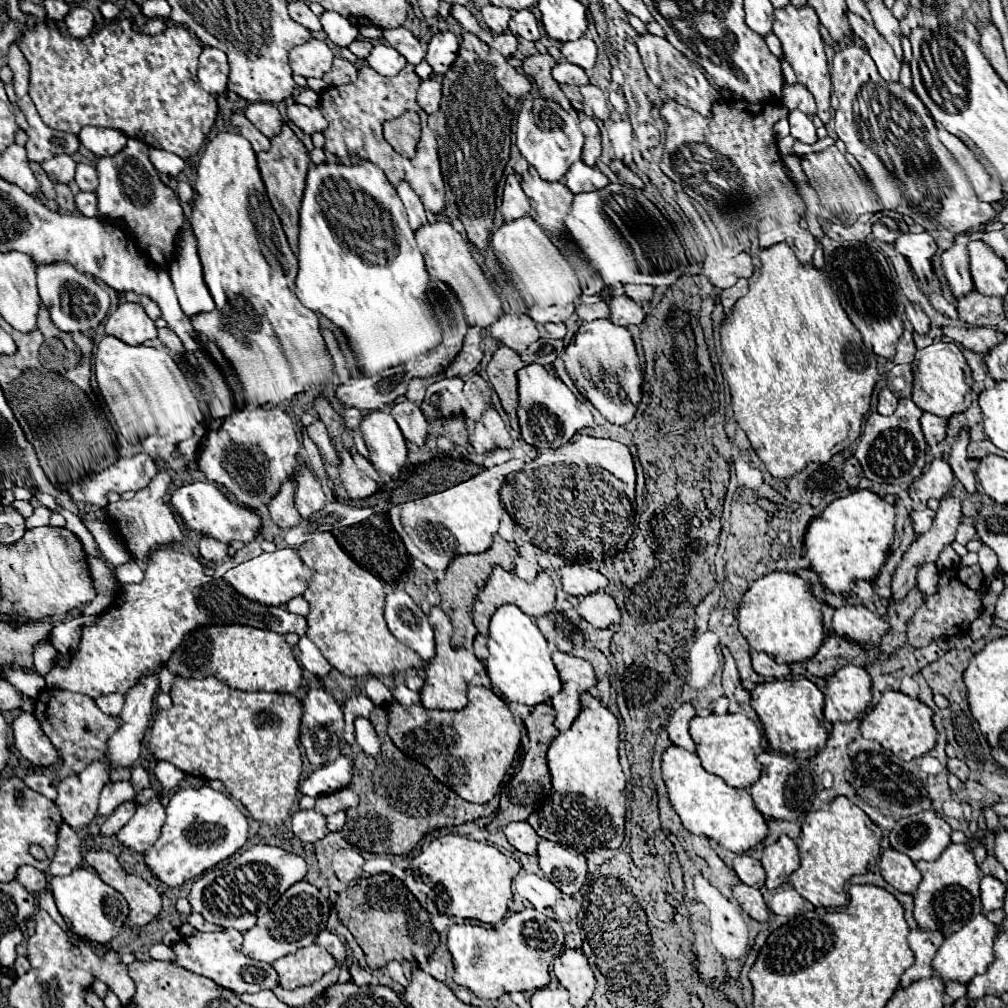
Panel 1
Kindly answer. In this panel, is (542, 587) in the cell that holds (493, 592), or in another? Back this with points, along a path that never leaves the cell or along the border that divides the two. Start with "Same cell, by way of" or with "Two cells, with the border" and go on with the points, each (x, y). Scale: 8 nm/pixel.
Same cell, by way of (518, 595)

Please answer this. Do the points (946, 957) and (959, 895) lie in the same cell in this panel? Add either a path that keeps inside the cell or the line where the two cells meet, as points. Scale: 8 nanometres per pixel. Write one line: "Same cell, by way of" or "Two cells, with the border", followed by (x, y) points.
Two cells, with the border (945, 936), (957, 933), (977, 914), (984, 911)

